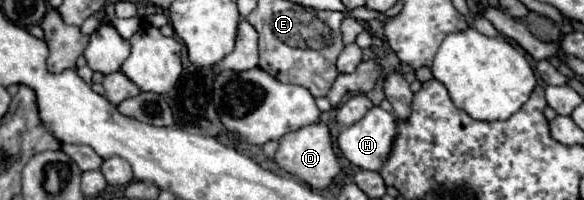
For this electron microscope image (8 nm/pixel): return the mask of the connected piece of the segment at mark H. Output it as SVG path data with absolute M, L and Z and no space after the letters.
M374 106L362 120L346 126L338 134L338 148L354 166L378 172L390 154L394 136L394 116L380 106Z

